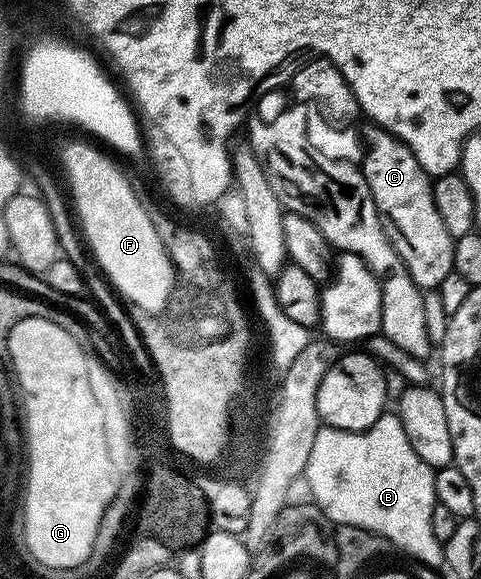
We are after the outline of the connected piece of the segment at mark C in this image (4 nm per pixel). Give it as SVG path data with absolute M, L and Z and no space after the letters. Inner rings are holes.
M366 125L363 138L367 145L359 162L361 175L367 180L367 188L375 200L381 227L391 240L395 252L403 260L405 271L415 280L422 291L436 291L441 281L453 269L453 243L455 239L447 232L435 208L431 176L419 164L404 142L388 134L380 126Z

